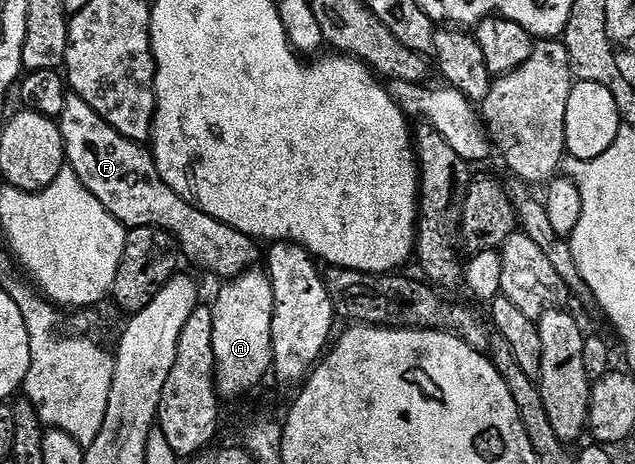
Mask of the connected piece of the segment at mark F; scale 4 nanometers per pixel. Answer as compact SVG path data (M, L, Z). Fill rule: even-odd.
M69 94L64 112L58 118L64 138L64 154L67 166L82 181L84 188L125 228L161 227L170 231L178 242L185 260L193 259L208 271L231 281L237 275L255 268L257 240L243 235L238 229L202 213L193 203L183 199L158 173L153 152L147 146L128 139L114 129L82 97Z

